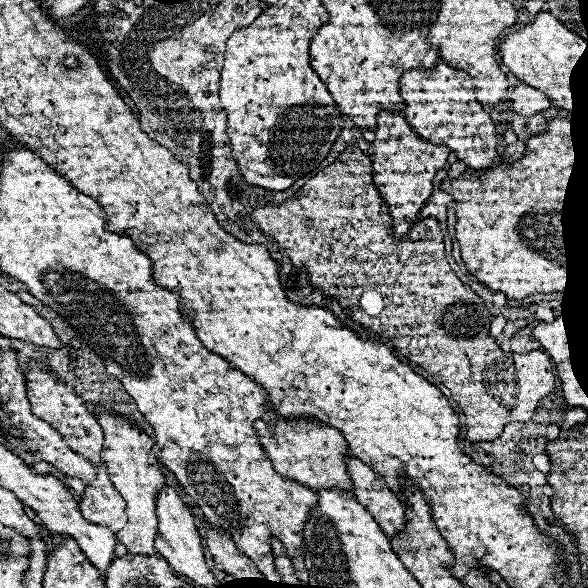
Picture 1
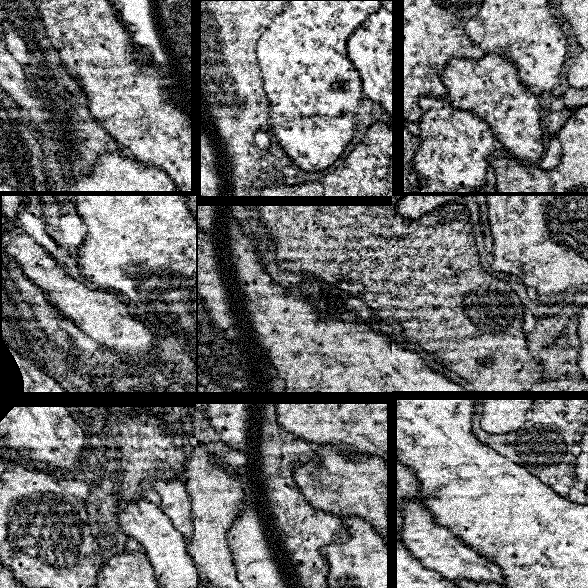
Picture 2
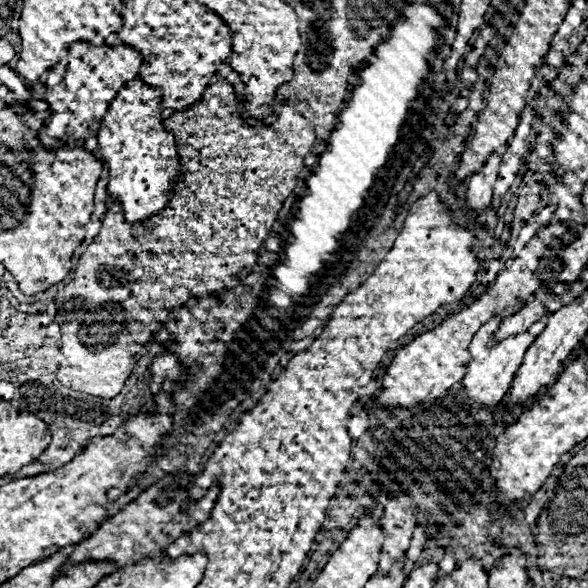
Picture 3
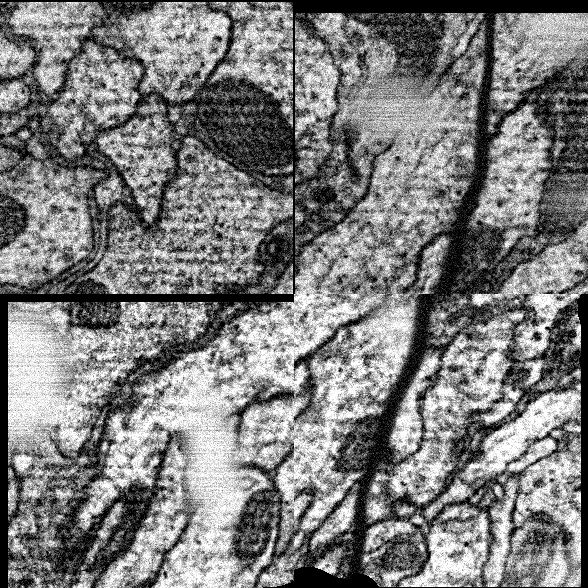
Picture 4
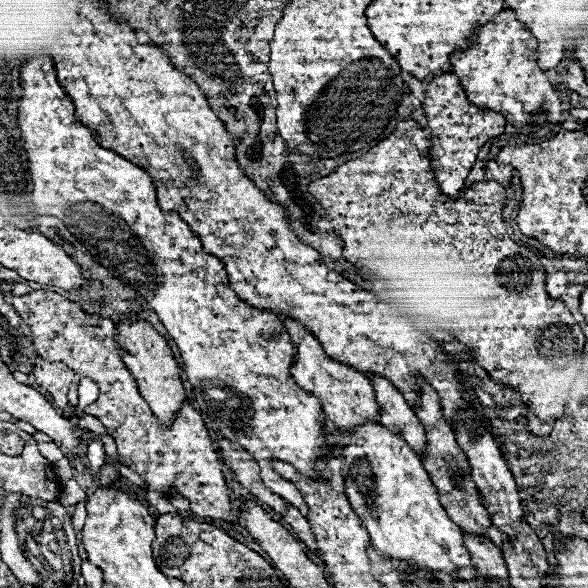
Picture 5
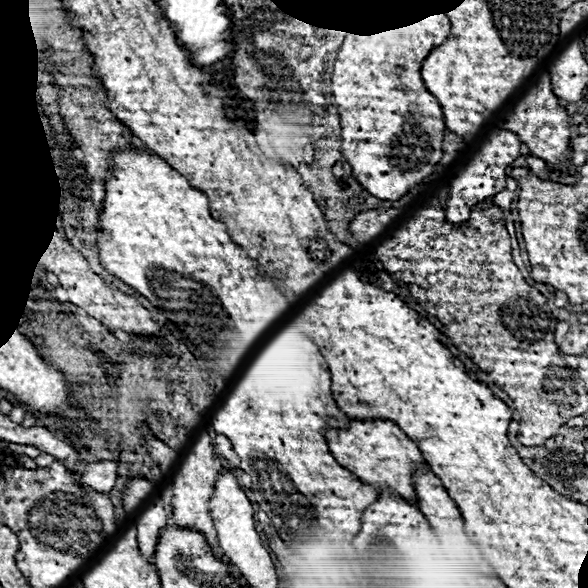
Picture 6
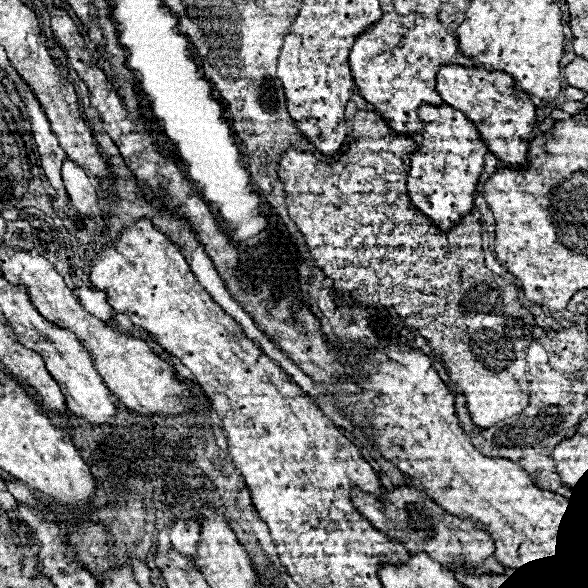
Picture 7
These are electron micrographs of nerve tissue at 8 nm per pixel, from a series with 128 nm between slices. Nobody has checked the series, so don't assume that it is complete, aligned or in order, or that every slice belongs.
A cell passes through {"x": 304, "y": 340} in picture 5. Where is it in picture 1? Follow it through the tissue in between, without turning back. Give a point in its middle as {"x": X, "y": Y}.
{"x": 313, "y": 454}

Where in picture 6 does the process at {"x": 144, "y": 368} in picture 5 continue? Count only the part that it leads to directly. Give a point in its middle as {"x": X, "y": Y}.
{"x": 195, "y": 465}

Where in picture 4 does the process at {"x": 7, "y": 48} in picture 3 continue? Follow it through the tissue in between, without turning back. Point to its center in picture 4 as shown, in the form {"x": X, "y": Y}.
{"x": 12, "y": 96}

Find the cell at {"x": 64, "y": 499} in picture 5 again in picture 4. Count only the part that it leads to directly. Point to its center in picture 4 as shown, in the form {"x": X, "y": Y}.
{"x": 540, "y": 450}

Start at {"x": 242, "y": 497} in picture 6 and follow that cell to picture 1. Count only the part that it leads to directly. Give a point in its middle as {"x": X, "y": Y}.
{"x": 178, "y": 539}

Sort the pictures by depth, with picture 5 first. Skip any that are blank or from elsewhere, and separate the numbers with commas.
5, 4, 1, 6, 2, 7, 3

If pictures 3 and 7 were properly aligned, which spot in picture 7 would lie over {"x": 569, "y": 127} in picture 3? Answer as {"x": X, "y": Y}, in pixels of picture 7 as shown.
{"x": 13, "y": 166}

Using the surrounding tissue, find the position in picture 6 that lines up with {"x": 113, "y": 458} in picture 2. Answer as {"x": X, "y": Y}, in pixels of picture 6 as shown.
{"x": 142, "y": 461}

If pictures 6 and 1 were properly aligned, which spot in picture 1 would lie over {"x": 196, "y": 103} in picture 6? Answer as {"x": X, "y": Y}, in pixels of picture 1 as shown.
{"x": 89, "y": 119}

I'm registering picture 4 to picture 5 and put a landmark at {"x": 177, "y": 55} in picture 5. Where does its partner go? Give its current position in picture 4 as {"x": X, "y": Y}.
{"x": 433, "y": 83}

